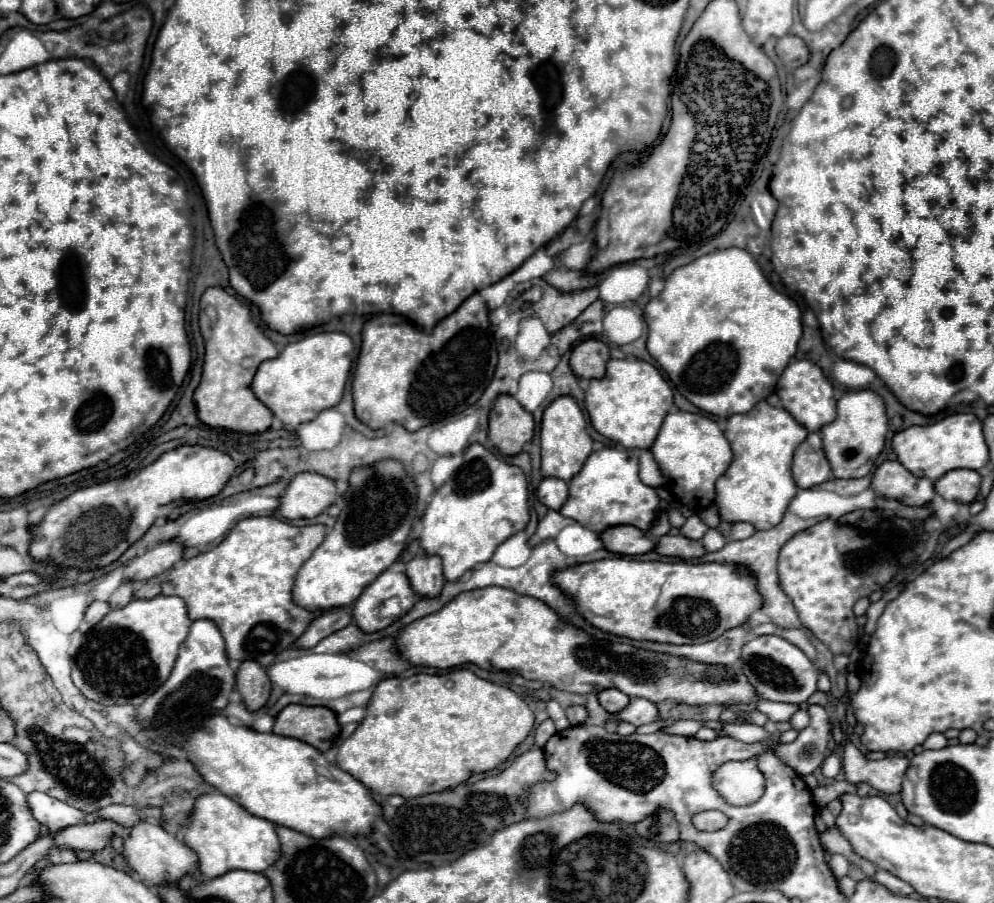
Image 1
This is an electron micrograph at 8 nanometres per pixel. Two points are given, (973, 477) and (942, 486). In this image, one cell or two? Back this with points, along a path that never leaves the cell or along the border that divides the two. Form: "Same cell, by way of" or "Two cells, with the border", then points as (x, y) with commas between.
Same cell, by way of (945, 483)

